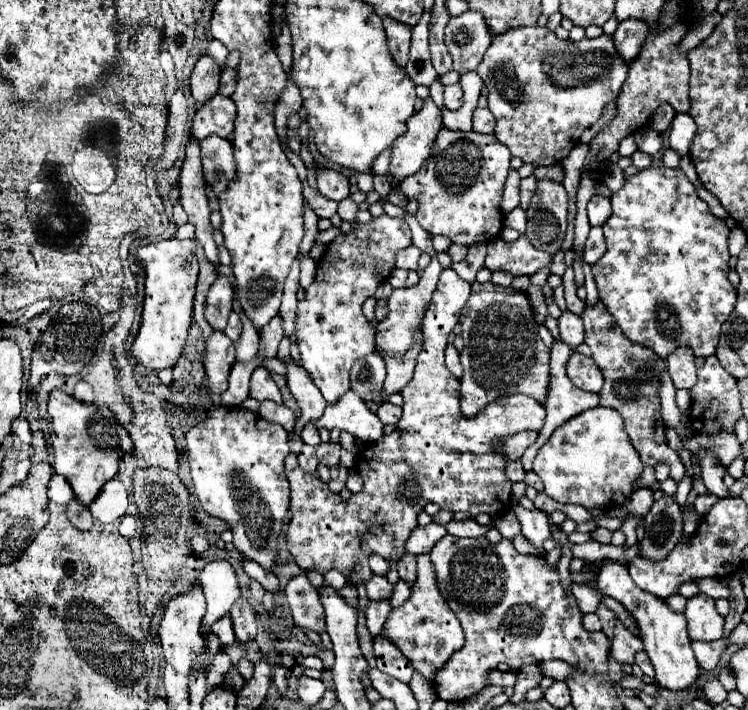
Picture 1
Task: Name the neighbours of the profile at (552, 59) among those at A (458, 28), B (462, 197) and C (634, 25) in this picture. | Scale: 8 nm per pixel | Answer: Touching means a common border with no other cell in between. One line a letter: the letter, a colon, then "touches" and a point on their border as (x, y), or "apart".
A: touches (485, 53)
B: touches (503, 144)
C: touches (619, 52)

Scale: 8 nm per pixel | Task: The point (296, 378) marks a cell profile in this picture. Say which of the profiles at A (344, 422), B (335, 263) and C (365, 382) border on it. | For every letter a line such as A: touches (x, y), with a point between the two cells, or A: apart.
A: touches (320, 416)
B: touches (315, 383)
C: apart

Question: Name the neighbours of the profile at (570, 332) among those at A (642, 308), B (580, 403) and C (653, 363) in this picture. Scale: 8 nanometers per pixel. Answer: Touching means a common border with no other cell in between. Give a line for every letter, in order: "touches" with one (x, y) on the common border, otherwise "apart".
A: apart
B: touches (566, 343)
C: touches (583, 327)

